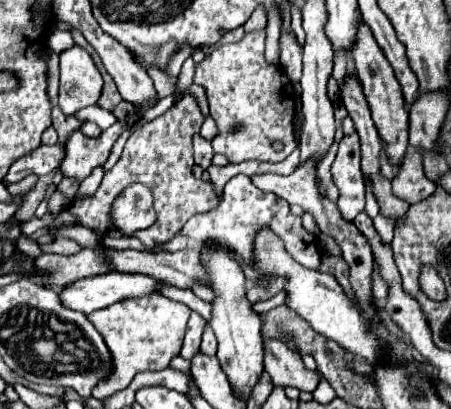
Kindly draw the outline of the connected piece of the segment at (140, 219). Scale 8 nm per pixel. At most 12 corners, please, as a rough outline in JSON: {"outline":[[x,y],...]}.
{"outline":[[133,183],[111,215],[125,235],[155,223],[151,191]]}

